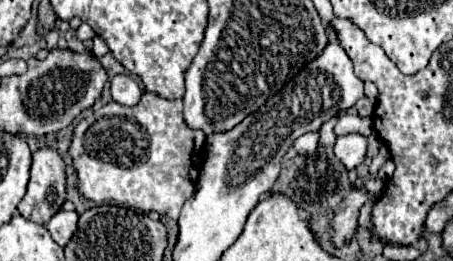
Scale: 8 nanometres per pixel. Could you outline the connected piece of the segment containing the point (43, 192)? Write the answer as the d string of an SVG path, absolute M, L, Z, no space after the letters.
M42 147L32 155L28 191L18 211L28 221L46 225L66 201L66 163L52 147Z

